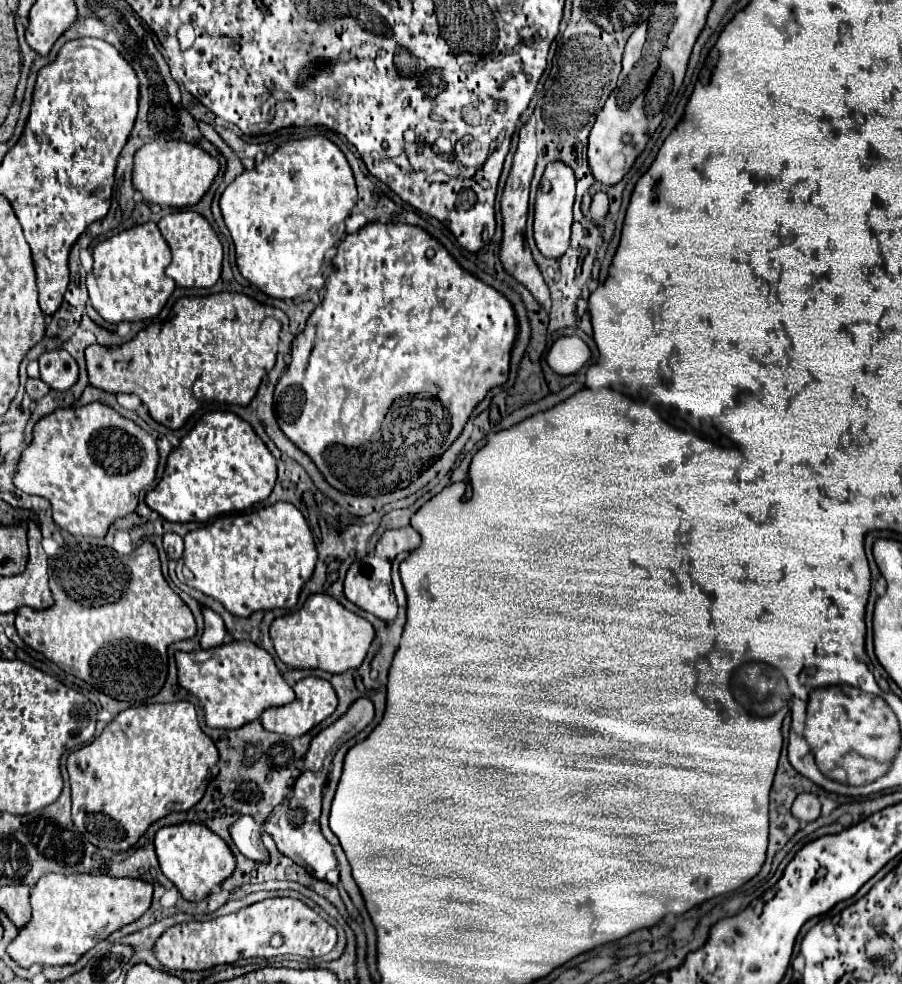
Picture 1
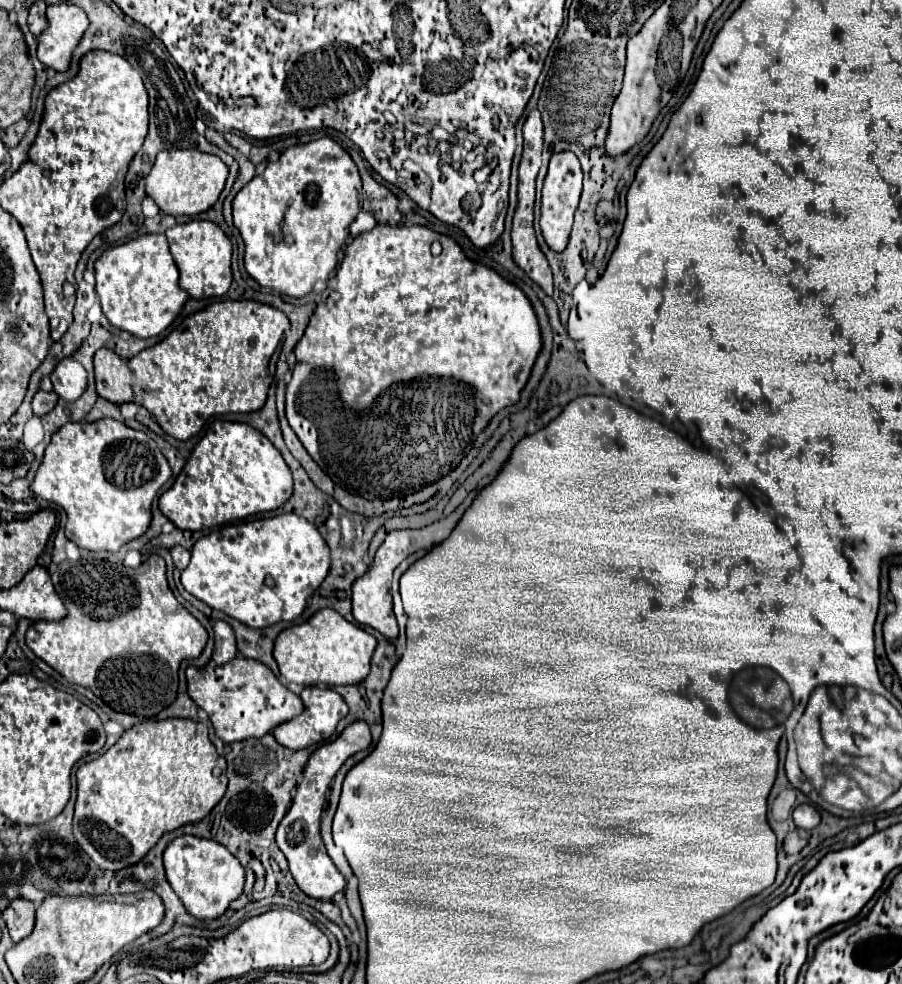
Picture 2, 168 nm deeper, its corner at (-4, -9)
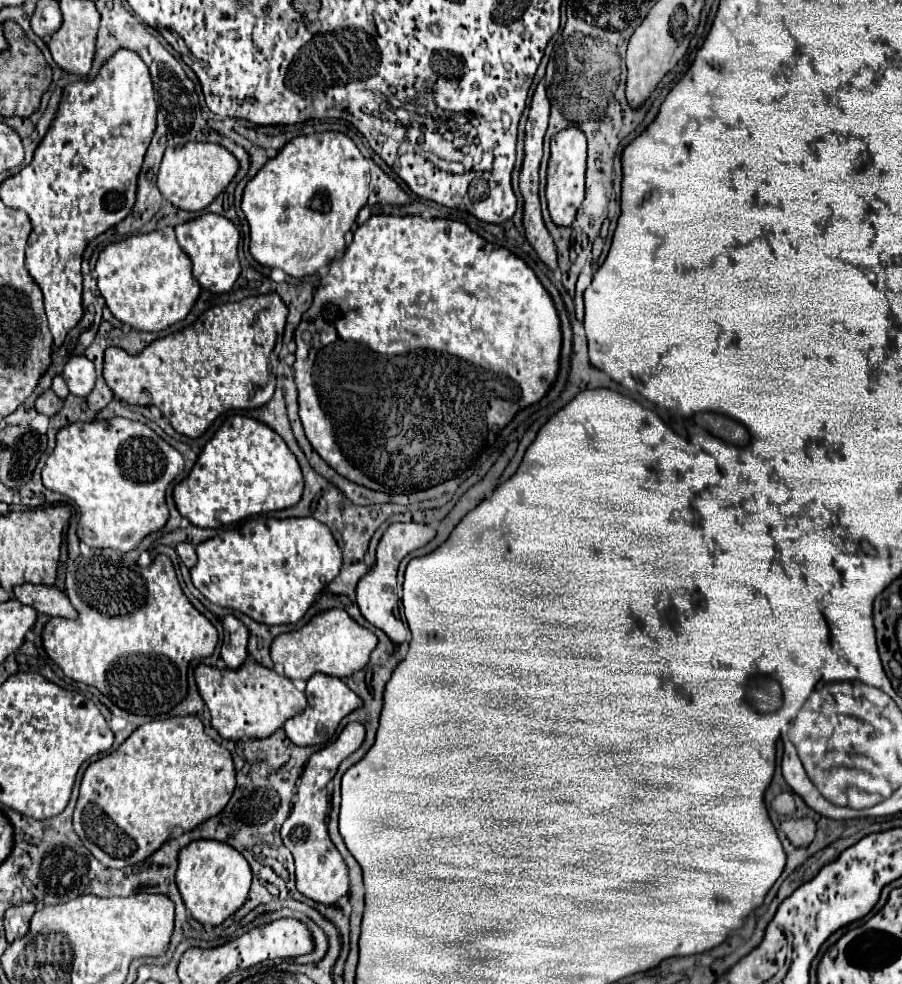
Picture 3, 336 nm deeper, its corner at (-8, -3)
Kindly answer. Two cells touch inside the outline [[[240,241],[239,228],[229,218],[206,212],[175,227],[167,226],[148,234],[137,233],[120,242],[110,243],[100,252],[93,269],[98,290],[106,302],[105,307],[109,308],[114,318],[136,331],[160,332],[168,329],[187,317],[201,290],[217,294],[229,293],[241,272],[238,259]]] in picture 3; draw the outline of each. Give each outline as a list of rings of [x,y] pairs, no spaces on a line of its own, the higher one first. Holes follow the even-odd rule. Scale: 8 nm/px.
[[[206,212],[175,226],[175,236],[180,248],[192,261],[192,275],[201,288],[211,293],[229,293],[241,272],[238,259],[238,243],[241,241],[239,228],[221,214]]]
[[[167,226],[148,234],[129,235],[120,242],[105,246],[93,269],[98,290],[114,318],[141,332],[160,332],[184,320],[201,293],[200,283],[192,275],[192,261],[178,245],[175,227]]]

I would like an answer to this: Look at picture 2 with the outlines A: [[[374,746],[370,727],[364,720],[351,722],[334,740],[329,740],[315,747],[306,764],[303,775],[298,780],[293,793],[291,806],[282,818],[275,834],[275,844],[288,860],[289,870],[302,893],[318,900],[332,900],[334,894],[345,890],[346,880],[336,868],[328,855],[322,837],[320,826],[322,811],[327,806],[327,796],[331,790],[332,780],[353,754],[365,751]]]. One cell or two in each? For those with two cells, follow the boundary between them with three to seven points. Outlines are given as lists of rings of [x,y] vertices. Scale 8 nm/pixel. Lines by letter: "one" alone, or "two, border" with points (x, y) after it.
A: one

